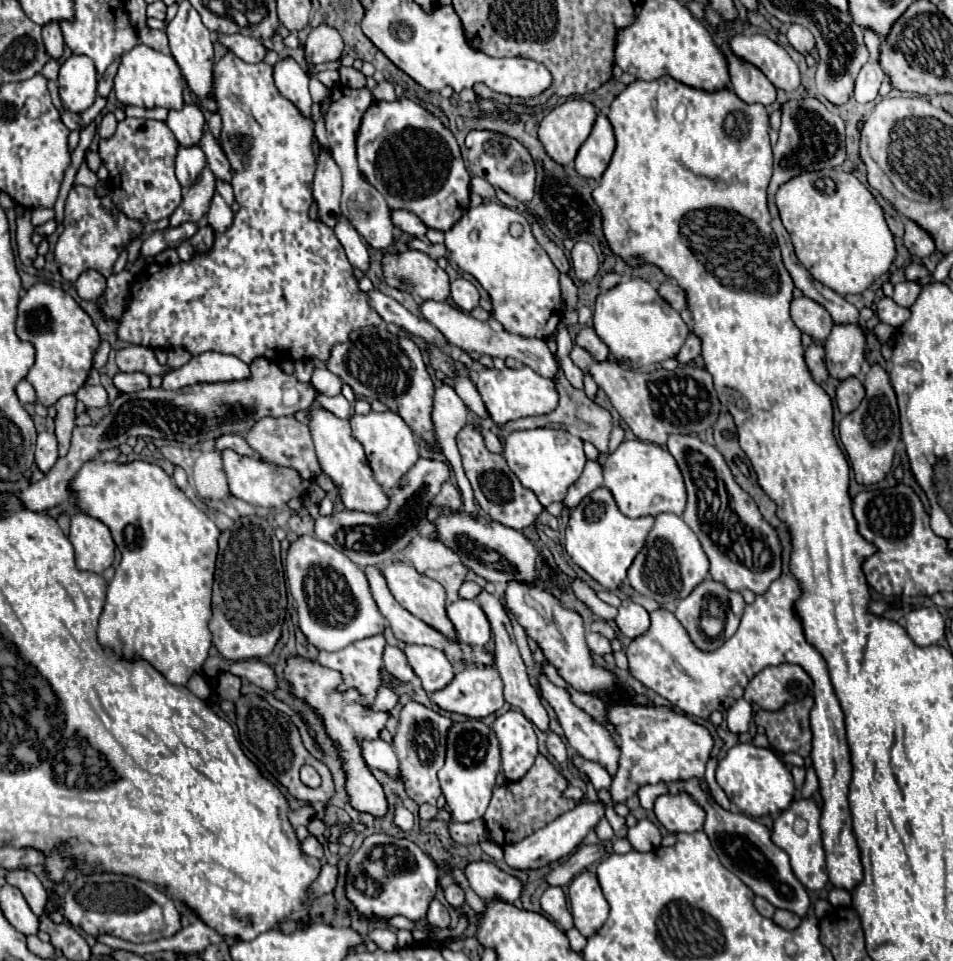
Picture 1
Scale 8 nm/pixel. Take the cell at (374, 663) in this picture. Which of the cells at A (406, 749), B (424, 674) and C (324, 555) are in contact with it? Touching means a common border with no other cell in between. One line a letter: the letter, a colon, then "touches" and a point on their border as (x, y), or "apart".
A: apart
B: apart
C: touches (351, 642)

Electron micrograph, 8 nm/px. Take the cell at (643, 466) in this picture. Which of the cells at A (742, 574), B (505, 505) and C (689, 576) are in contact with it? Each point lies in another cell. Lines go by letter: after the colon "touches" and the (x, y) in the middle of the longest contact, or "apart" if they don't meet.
A: touches (681, 475)
B: apart
C: touches (668, 512)

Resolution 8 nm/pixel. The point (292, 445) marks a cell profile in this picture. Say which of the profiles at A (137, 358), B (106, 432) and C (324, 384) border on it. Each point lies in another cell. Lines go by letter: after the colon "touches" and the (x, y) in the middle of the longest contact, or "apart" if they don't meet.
A: apart
B: touches (264, 417)
C: apart

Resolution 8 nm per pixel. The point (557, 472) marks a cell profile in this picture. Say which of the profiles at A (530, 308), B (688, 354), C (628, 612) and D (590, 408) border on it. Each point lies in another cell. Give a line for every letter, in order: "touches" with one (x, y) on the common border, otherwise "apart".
A: apart
B: apart
C: apart
D: touches (548, 427)

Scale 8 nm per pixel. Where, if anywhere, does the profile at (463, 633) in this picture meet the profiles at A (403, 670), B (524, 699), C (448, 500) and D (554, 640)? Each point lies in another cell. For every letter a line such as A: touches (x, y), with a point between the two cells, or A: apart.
A: apart
B: touches (486, 616)
C: apart
D: apart

